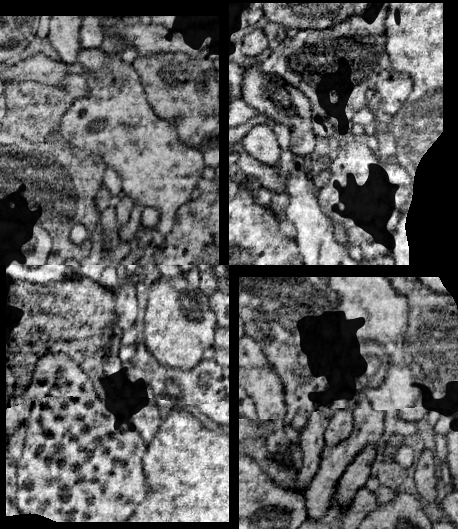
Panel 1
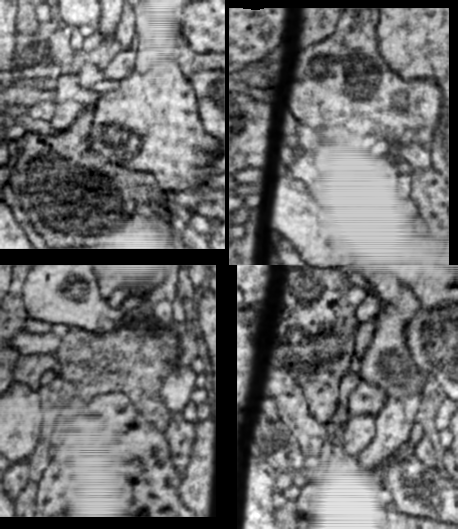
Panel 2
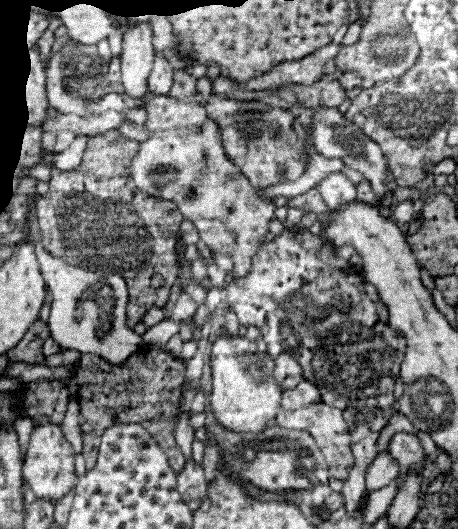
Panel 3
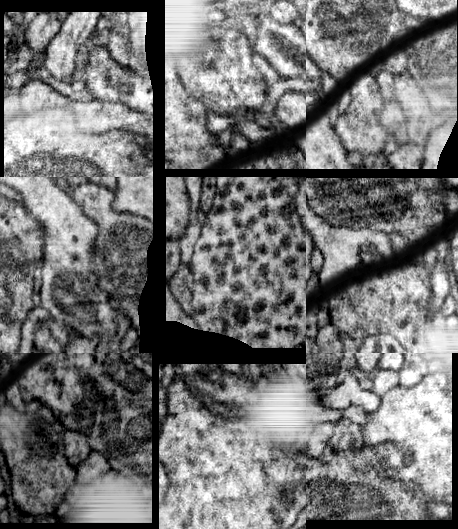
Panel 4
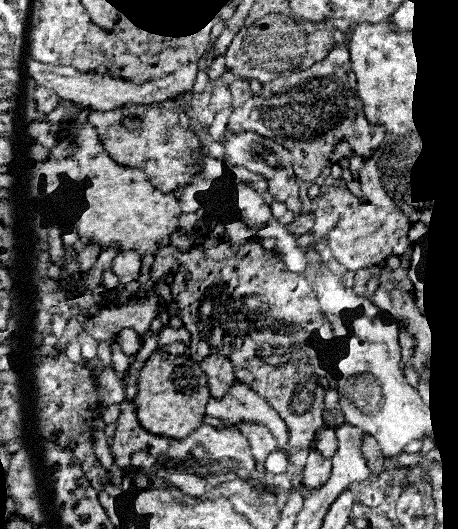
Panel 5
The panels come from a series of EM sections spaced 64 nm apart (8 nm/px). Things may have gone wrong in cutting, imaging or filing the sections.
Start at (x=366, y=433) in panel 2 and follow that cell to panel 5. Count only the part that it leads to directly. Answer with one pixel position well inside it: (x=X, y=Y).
(x=317, y=469)

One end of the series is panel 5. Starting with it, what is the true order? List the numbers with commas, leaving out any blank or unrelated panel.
5, 1, 3, 4, 2

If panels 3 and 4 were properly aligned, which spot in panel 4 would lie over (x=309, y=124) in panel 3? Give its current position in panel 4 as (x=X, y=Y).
(x=261, y=46)

